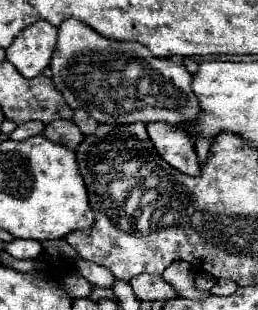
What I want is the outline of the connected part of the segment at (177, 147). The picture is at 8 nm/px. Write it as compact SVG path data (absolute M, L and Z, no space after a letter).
M148 124L148 134L150 140L154 142L156 152L176 170L180 170L182 174L188 174L192 178L196 178L196 174L200 174L200 162L194 150L194 144L190 140L190 136L170 124Z

